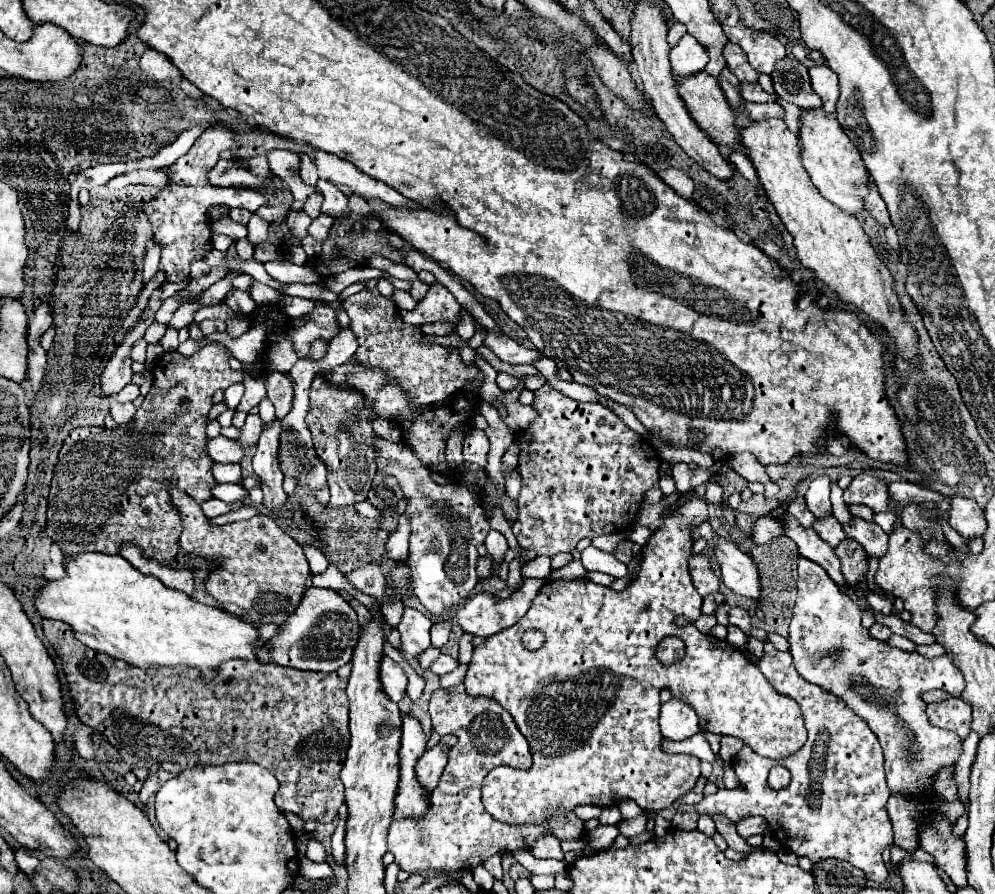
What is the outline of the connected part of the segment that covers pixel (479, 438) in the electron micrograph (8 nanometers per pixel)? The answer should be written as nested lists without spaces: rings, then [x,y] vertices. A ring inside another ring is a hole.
[[[468,432],[464,436],[462,454],[465,461],[486,468],[488,450],[490,450],[490,440],[488,440],[488,436],[484,432]]]

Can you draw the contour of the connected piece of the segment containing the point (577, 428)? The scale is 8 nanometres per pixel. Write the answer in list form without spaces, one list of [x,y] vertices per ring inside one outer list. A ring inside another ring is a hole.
[[[544,384],[534,392],[532,406],[538,410],[540,418],[520,430],[520,514],[512,526],[518,544],[524,550],[536,550],[540,556],[556,556],[558,552],[572,552],[586,536],[594,538],[624,528],[630,530],[636,524],[644,494],[654,488],[660,478],[660,458],[656,448],[632,432],[610,408],[602,404],[576,402],[550,388],[550,384]]]

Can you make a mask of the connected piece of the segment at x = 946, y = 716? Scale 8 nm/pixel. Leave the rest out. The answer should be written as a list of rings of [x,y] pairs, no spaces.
[[[950,698],[938,704],[928,704],[928,718],[932,724],[954,730],[962,740],[970,732],[970,722],[972,722],[972,708],[962,702],[962,698]]]

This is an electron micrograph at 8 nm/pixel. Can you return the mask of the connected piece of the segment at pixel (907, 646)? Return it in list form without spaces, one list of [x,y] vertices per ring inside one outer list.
[[[892,634],[886,642],[888,642],[890,646],[894,646],[908,652],[913,652],[916,647],[914,642],[897,634]]]

